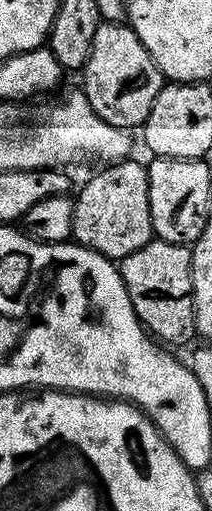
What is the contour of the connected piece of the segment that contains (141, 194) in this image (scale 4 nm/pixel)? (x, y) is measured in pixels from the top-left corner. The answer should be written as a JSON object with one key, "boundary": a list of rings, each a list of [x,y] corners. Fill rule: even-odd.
{"boundary":[[[124,159],[108,164],[95,173],[74,194],[74,244],[84,245],[118,263],[123,258],[141,251],[153,240],[153,219],[149,215],[149,175],[144,162]]]}

